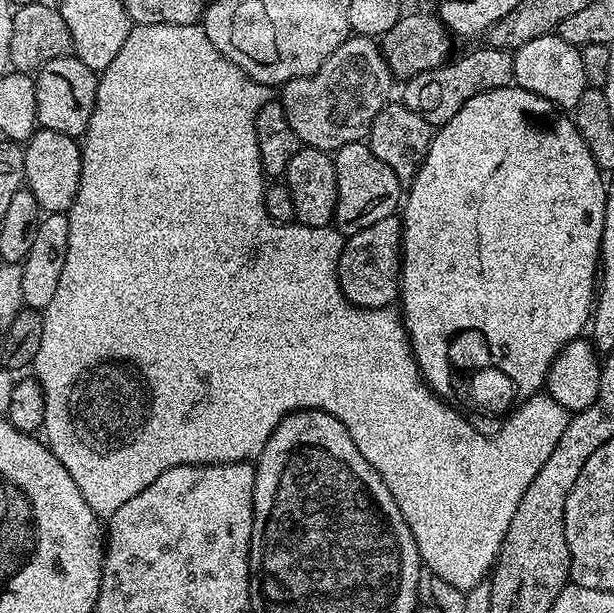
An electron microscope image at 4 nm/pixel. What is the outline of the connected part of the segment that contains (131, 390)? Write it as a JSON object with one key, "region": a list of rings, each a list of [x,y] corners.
{"region":[[[142,23],[134,26],[129,32],[127,41],[123,41],[123,49],[107,65],[105,71],[100,72],[97,80],[97,100],[91,113],[91,121],[87,125],[85,134],[80,140],[81,145],[81,172],[79,173],[79,189],[75,193],[75,201],[68,209],[69,224],[67,225],[67,257],[63,261],[63,274],[59,277],[59,285],[55,289],[55,297],[51,297],[51,305],[47,305],[43,312],[43,341],[39,345],[39,353],[35,353],[31,364],[32,374],[37,380],[37,384],[43,389],[43,401],[45,402],[45,425],[43,428],[44,442],[48,443],[50,449],[63,461],[63,469],[71,473],[75,485],[79,485],[79,493],[83,493],[83,501],[91,505],[91,509],[99,517],[108,517],[115,513],[115,509],[120,509],[135,493],[143,493],[155,477],[167,473],[167,469],[176,467],[186,467],[187,465],[201,465],[202,463],[243,463],[256,460],[260,455],[263,445],[271,437],[271,433],[293,411],[322,411],[331,413],[347,429],[351,441],[355,441],[355,449],[363,453],[367,465],[383,477],[387,489],[391,489],[391,497],[395,497],[395,505],[399,505],[399,513],[403,513],[403,521],[411,529],[415,537],[415,545],[419,549],[419,557],[422,564],[427,568],[430,576],[447,581],[447,585],[455,585],[455,589],[469,591],[472,587],[477,587],[483,578],[493,569],[497,562],[497,554],[501,551],[503,537],[511,525],[511,517],[515,517],[515,509],[519,509],[519,501],[523,501],[523,493],[527,493],[527,485],[535,479],[535,473],[543,467],[543,461],[551,457],[555,451],[555,445],[559,445],[559,437],[563,437],[563,429],[567,429],[571,418],[570,412],[566,411],[559,401],[555,401],[548,393],[538,393],[524,403],[512,408],[509,420],[501,427],[501,432],[492,439],[489,435],[480,435],[463,416],[457,411],[449,408],[450,404],[442,400],[441,396],[421,378],[421,371],[417,368],[417,363],[413,359],[413,351],[409,347],[409,335],[405,331],[405,324],[402,323],[400,314],[392,306],[388,307],[354,307],[353,304],[345,300],[345,294],[341,291],[341,286],[337,280],[337,266],[341,250],[345,247],[345,239],[336,226],[328,227],[308,227],[299,222],[275,223],[269,218],[267,209],[263,205],[265,188],[267,186],[267,176],[261,170],[261,158],[259,157],[259,141],[255,137],[255,117],[263,105],[271,102],[270,84],[255,81],[239,65],[235,65],[207,37],[204,26],[192,23],[191,25],[147,25]]]}

